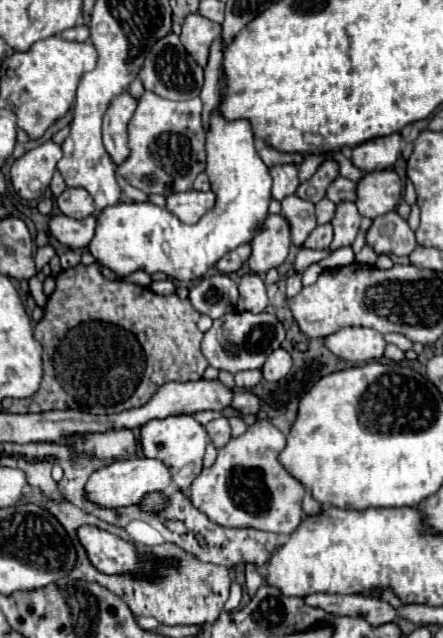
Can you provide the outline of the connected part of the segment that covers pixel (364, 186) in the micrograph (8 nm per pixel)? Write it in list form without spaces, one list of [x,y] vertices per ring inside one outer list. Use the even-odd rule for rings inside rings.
[[[392,169],[366,173],[358,183],[356,207],[362,217],[380,217],[400,203],[402,179]]]

